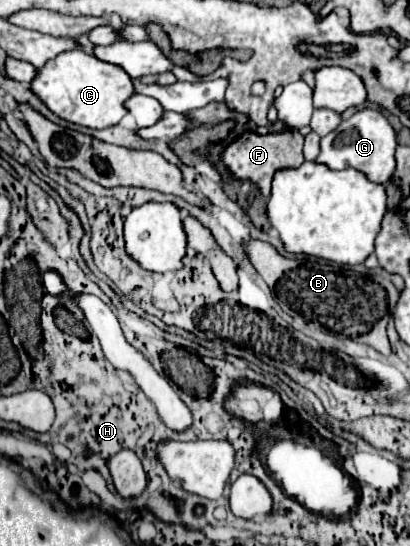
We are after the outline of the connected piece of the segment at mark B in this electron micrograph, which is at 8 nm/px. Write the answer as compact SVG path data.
M257 239L247 243L247 255L285 313L299 313L307 321L317 321L339 337L367 343L383 355L391 353L385 331L389 321L387 291L383 285L379 285L379 281L375 281L375 275L353 271L347 265L331 265L319 257L289 259L283 257L273 245Z

